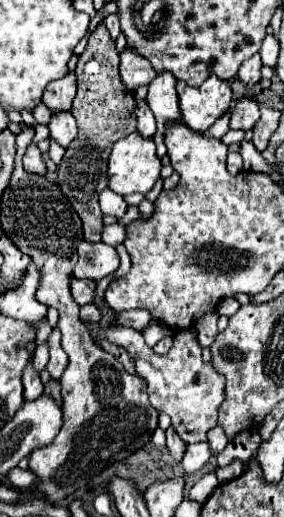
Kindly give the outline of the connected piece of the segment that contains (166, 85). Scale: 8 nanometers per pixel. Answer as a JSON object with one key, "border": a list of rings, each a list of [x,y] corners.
{"border":[[[159,72],[157,78],[151,82],[149,86],[149,94],[147,94],[147,102],[153,108],[153,114],[156,120],[157,131],[154,135],[156,144],[156,152],[159,158],[162,158],[167,148],[164,143],[163,124],[167,120],[179,120],[181,118],[181,108],[179,108],[179,100],[177,100],[177,90],[175,90],[175,78],[169,72]]]}

